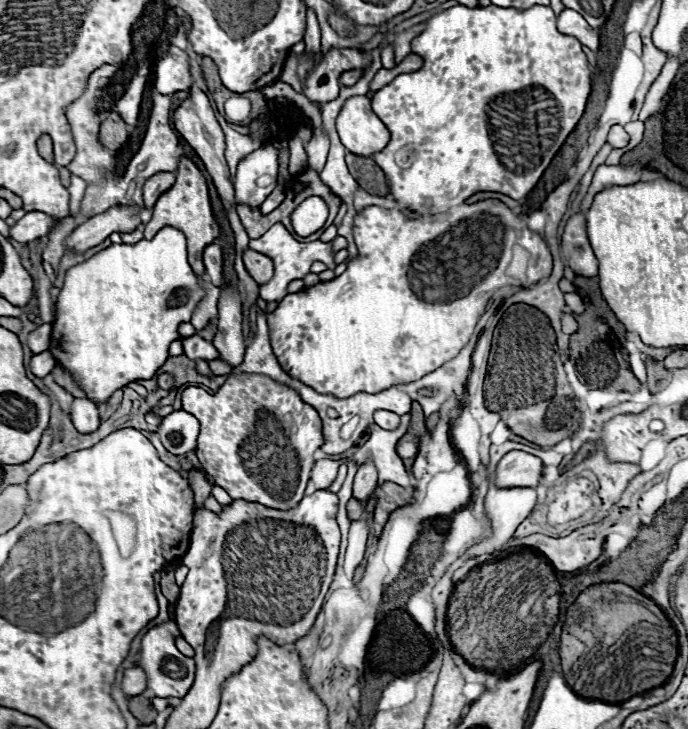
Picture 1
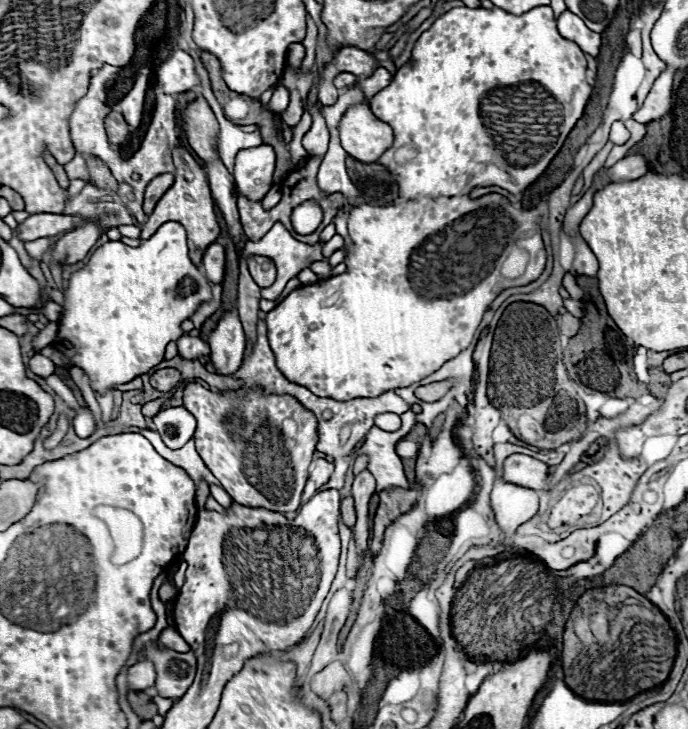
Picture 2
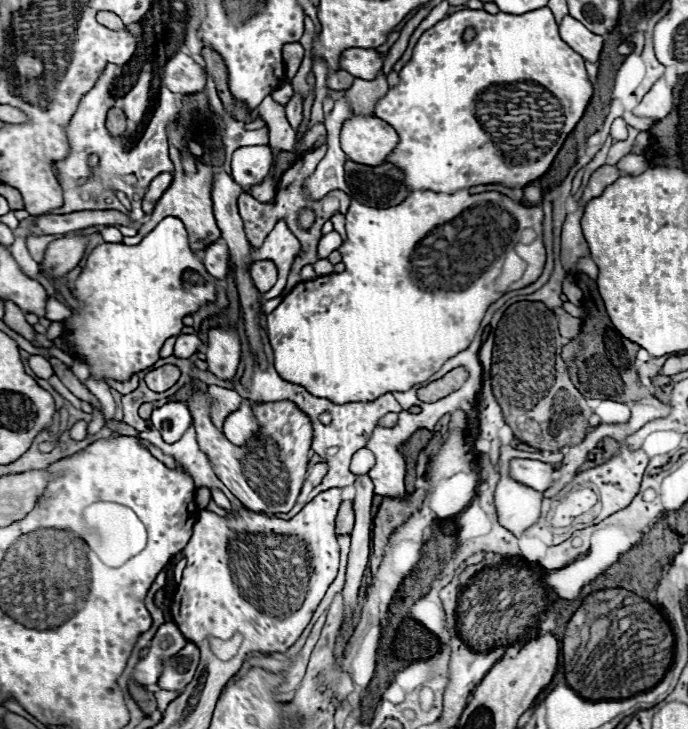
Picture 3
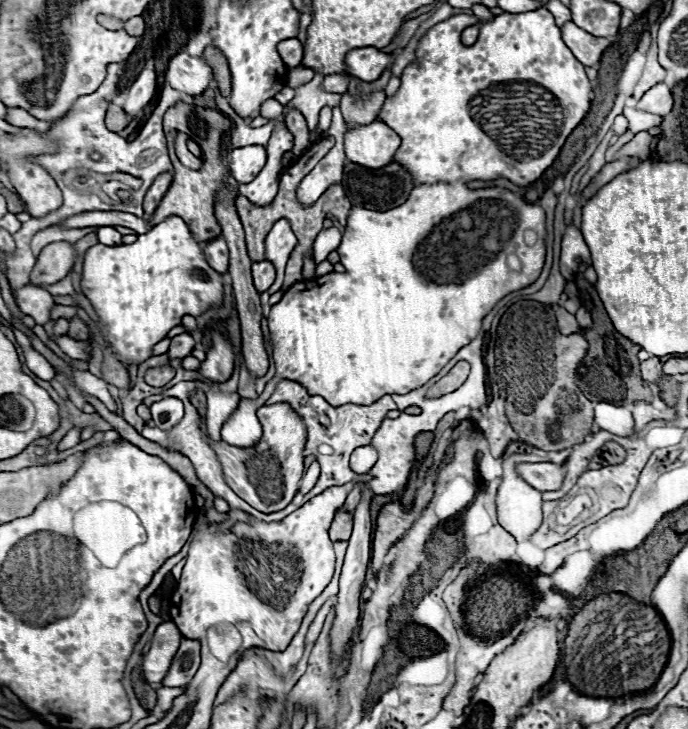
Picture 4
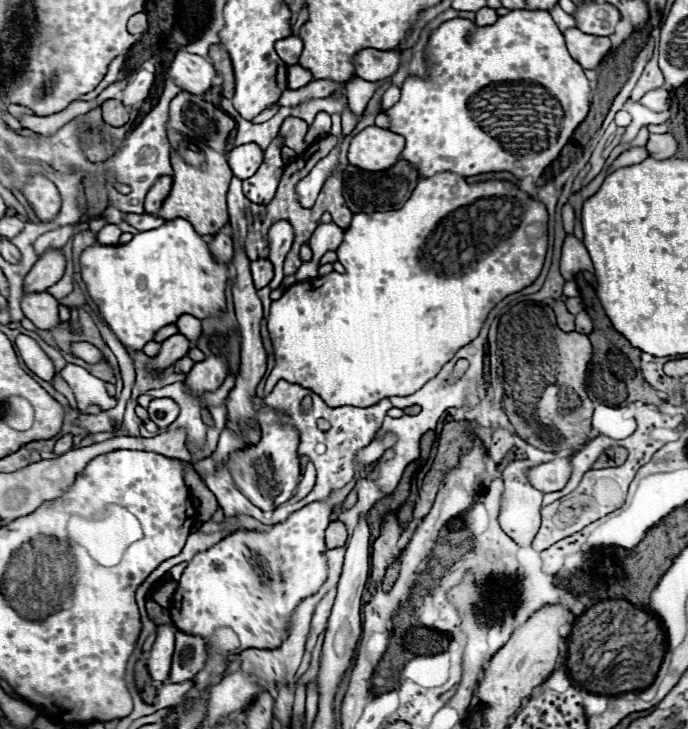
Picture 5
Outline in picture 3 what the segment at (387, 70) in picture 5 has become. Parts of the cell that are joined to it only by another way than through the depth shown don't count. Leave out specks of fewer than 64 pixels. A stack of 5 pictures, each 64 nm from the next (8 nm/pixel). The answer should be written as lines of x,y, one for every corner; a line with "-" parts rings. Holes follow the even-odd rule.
348,48
340,56
340,70
350,72
354,78
372,80
382,70
382,58
376,50
364,48

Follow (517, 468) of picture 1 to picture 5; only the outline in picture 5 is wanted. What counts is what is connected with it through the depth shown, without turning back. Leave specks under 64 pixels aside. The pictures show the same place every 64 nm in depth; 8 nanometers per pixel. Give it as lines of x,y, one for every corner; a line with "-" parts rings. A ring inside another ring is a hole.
558,458
554,462
544,462
534,468
528,468
526,478
542,492
556,492
566,486
570,472
570,458

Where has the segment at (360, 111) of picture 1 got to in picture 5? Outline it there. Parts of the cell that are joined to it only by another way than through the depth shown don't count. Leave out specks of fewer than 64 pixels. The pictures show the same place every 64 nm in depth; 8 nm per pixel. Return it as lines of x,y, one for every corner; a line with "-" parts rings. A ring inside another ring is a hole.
368,126
356,136
352,136
348,146
348,162
358,168
368,168
378,172
380,168
390,168
396,164
404,148
404,138
380,126

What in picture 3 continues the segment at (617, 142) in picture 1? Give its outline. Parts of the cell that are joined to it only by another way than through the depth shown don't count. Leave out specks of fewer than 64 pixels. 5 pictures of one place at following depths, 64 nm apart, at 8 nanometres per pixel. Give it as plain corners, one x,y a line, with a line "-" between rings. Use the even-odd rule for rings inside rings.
616,118
614,124
612,124
612,130
610,130
610,136
614,140
626,140
628,138
628,130
626,130
626,122
622,118

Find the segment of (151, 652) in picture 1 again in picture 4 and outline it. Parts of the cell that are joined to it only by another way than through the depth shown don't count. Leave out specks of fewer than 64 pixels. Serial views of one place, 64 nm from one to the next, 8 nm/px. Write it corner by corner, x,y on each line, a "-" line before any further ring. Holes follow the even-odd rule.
184,638
172,660
172,666
166,674
166,678
162,680
162,686
168,686
168,688
186,686
192,680
192,676
196,674
198,666
200,666
200,642

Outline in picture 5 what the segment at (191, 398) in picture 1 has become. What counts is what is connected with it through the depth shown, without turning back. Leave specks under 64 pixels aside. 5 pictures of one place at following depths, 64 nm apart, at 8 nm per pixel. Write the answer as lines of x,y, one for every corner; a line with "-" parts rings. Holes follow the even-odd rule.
262,406
258,410
258,420
262,426
262,440
258,442
258,446
230,452
226,468
232,476
232,482
254,506
258,506
264,512
272,512
296,494
296,486
300,482
300,434
298,428
292,426
274,408

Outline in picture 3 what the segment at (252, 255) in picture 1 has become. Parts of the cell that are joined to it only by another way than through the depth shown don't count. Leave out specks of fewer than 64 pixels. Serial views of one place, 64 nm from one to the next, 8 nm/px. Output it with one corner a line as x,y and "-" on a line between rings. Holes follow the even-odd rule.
256,260
250,264
252,282
260,292
266,292
276,282
276,266
270,260

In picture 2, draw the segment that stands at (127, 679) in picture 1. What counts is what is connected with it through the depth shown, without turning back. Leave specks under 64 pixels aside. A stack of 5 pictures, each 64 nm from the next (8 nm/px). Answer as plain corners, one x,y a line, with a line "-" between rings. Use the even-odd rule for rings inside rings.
138,662
128,668
128,688
130,690
146,690
152,686
152,664

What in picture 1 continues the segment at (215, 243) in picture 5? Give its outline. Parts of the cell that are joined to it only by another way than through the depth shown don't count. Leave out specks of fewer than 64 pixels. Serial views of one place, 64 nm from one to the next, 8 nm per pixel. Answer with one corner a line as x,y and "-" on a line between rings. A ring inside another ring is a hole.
216,244
206,246
204,266
206,266
206,274
210,276
210,282
214,286
222,286
222,250
220,250
220,246
216,246

